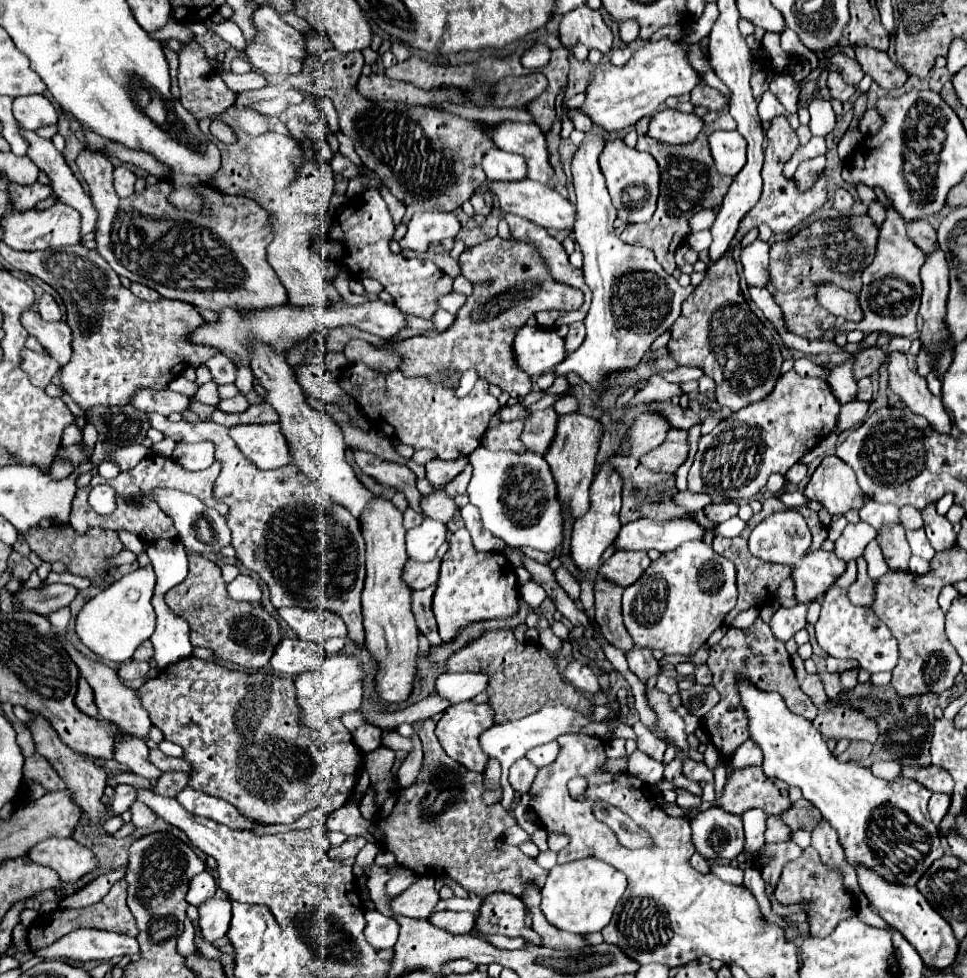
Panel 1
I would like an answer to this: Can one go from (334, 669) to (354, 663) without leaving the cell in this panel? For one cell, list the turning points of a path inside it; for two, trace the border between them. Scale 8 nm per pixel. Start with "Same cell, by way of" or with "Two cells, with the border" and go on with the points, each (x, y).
Same cell, by way of (343, 663)

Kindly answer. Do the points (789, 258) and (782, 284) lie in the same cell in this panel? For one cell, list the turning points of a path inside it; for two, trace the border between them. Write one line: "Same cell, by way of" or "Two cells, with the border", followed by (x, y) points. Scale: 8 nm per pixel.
Same cell, by way of (778, 271)

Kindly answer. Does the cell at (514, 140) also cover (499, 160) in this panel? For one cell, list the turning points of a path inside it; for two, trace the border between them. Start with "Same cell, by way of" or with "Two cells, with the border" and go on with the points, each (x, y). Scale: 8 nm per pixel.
Two cells, with the border (494, 146), (509, 153), (522, 155), (522, 158), (525, 158), (526, 166), (528, 167), (528, 178)

